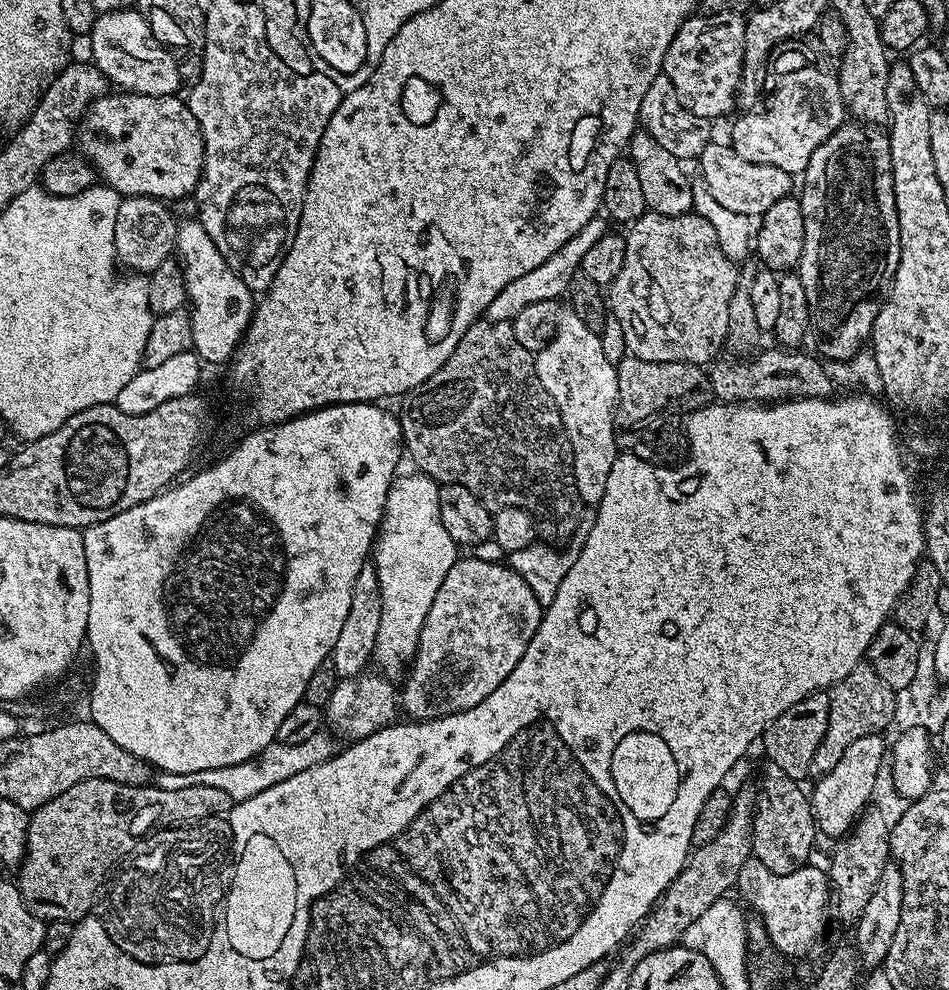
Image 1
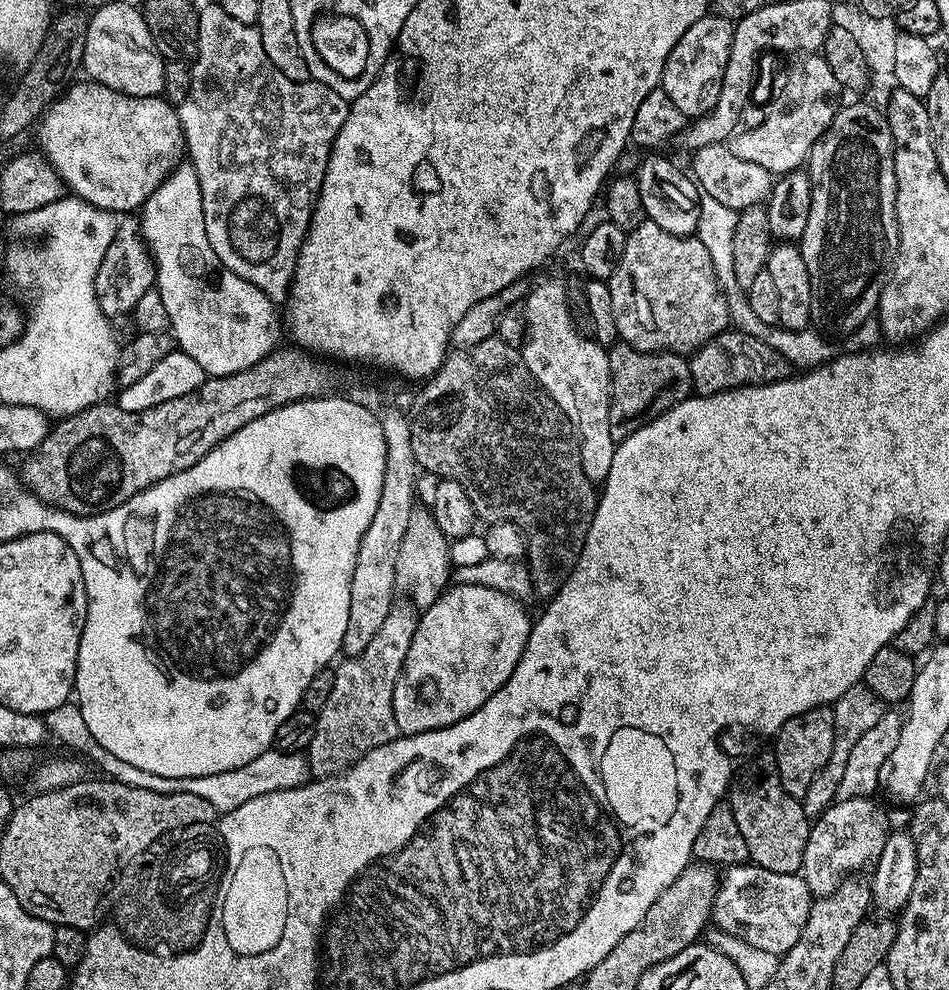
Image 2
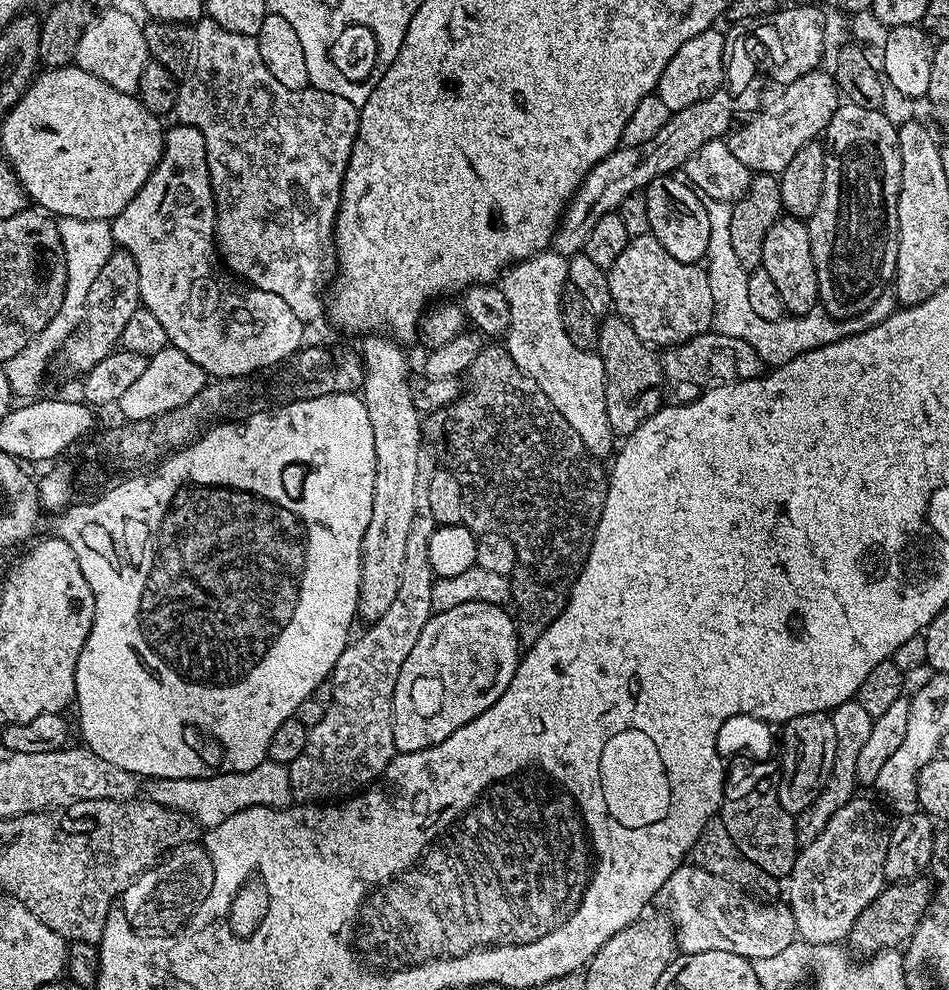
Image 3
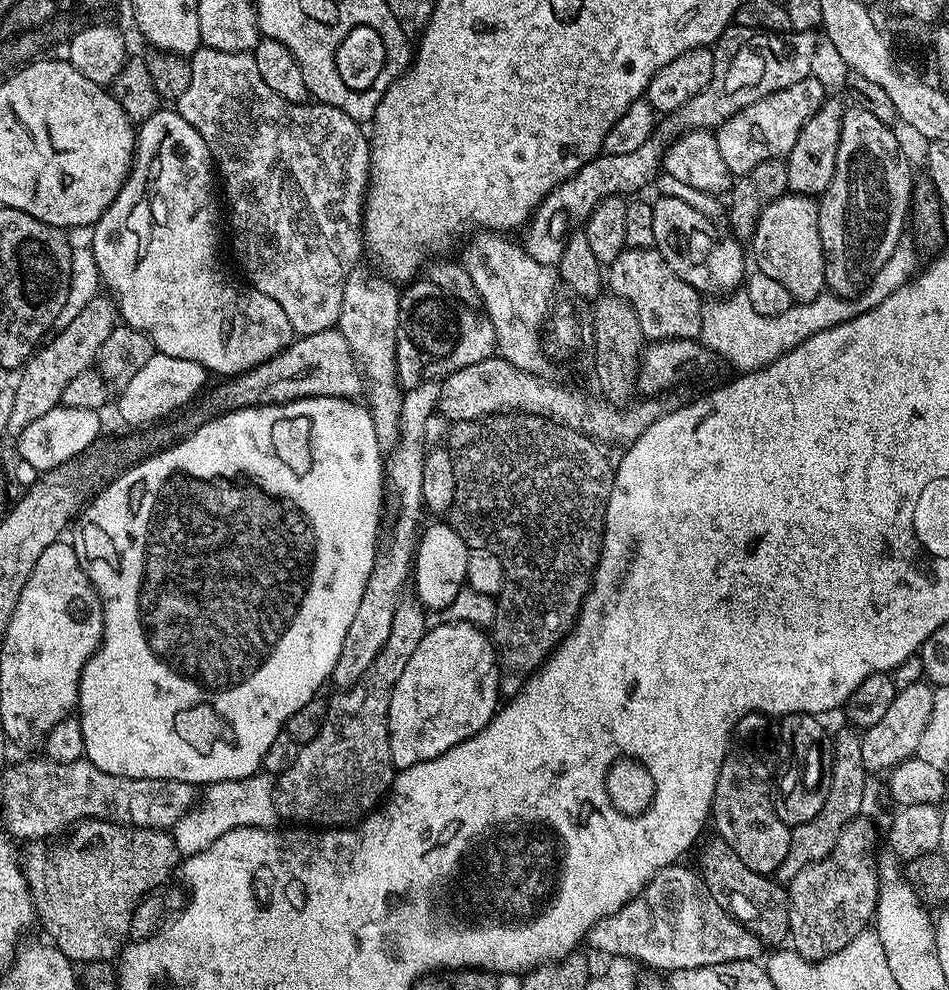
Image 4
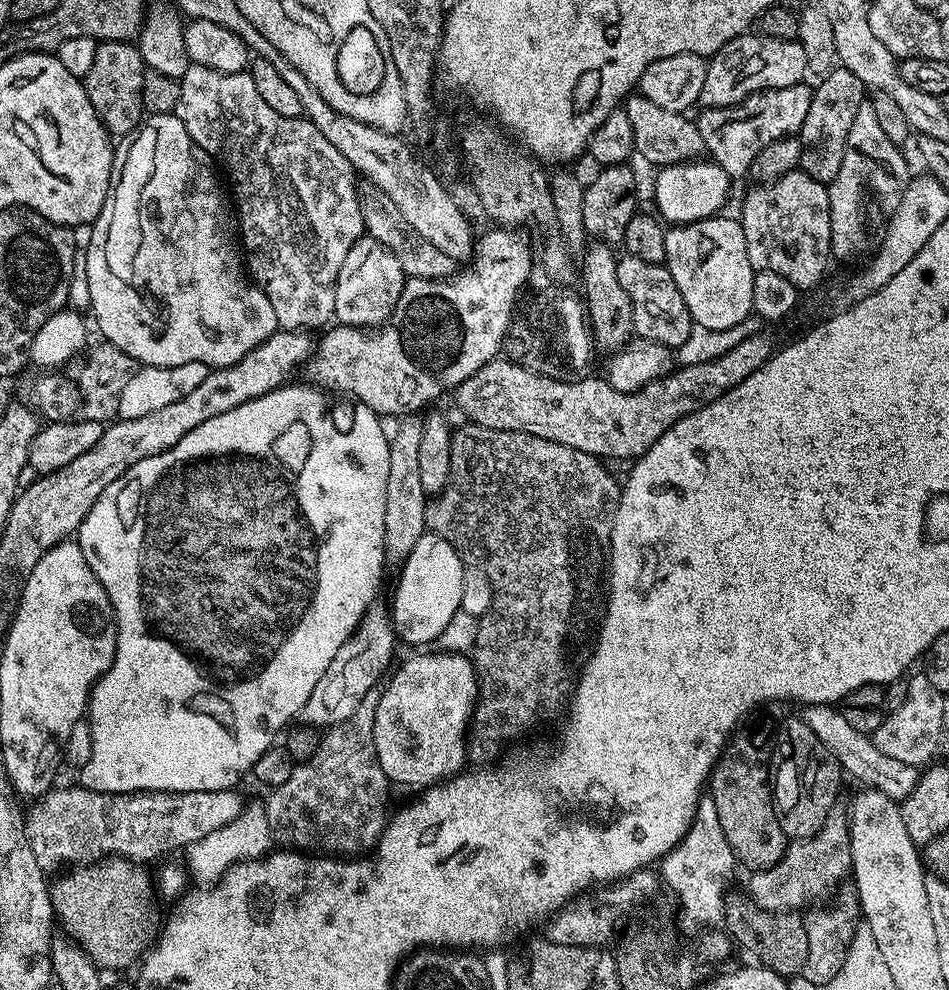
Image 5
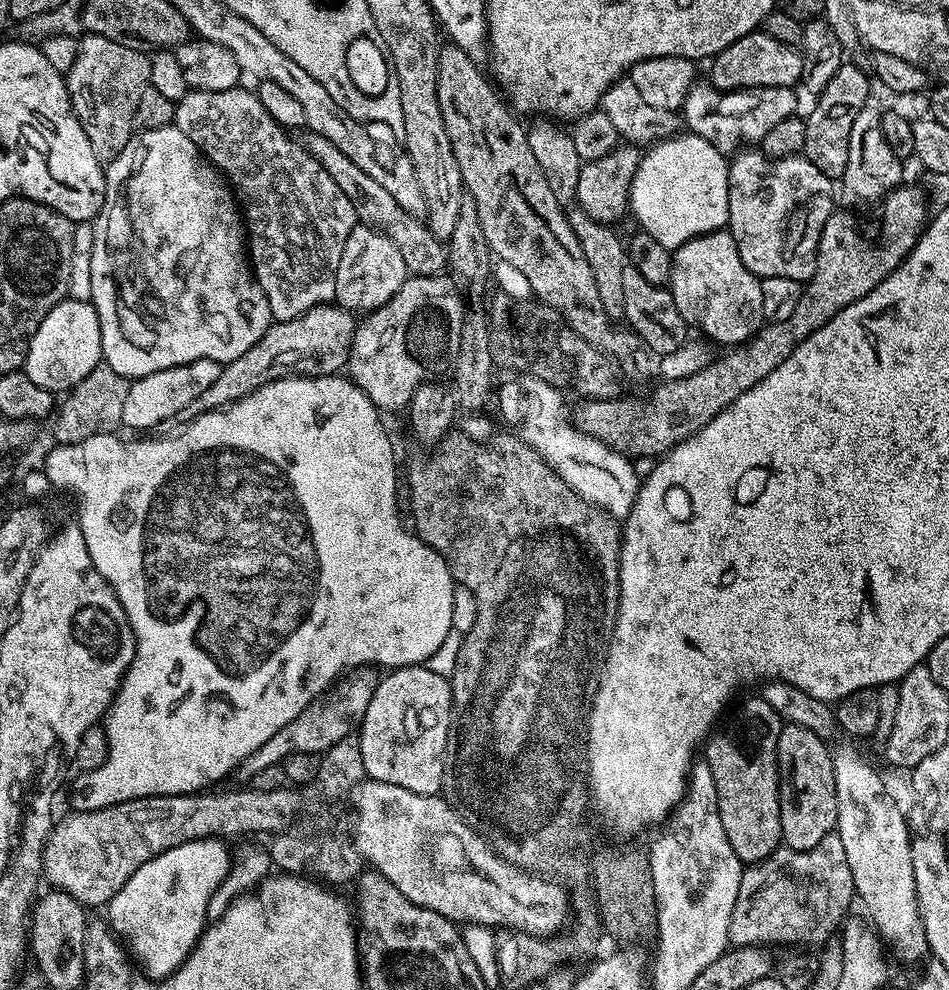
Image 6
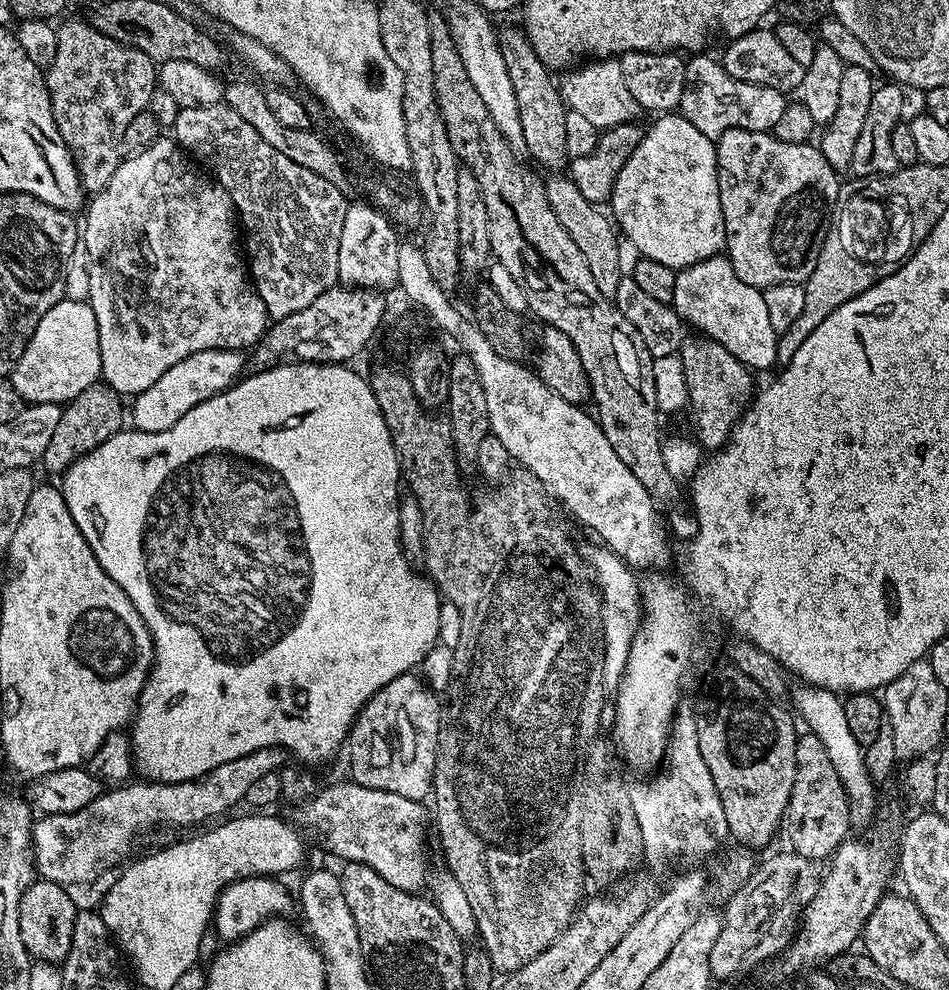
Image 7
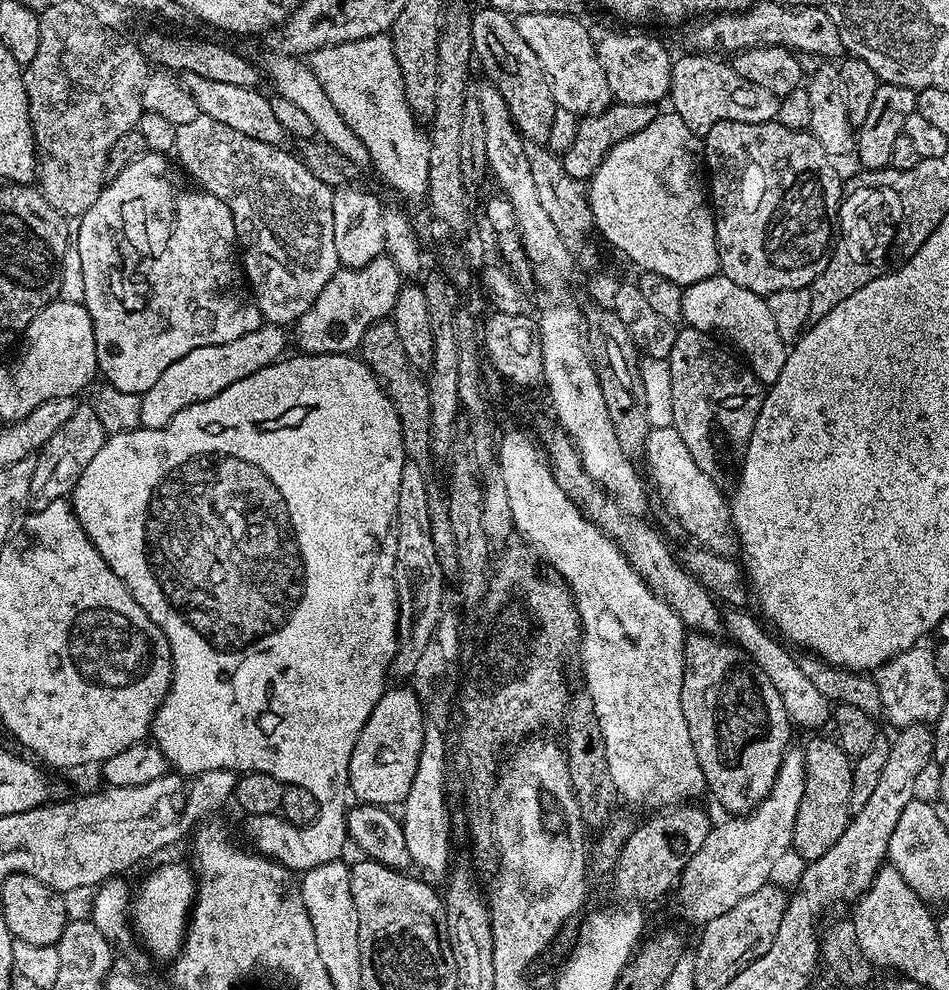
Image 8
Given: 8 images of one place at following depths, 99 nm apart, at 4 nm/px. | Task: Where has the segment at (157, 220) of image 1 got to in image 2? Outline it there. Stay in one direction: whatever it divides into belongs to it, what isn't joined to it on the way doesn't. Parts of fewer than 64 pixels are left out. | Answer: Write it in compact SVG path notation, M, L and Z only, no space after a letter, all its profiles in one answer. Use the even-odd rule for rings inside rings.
M132 214L121 215L116 222L114 242L110 242L110 250L106 252L106 258L102 258L102 266L98 266L96 275L96 297L102 310L109 314L131 313L138 298L154 287L155 282L156 261L152 259L148 241L144 239L141 221Z

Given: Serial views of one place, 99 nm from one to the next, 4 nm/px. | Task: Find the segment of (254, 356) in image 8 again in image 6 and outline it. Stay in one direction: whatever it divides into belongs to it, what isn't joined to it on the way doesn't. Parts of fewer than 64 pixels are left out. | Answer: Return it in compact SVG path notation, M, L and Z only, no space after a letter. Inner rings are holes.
M195 360L182 366L170 366L154 374L131 381L126 390L126 402L122 405L122 425L127 428L156 428L167 420L176 420L180 412L198 394L203 394L218 379L221 365L213 360Z

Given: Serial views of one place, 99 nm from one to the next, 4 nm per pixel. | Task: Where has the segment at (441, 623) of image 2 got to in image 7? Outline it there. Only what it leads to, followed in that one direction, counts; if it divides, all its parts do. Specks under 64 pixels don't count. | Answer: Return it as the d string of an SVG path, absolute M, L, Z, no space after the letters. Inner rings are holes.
M405 674L394 678L394 682L382 686L382 690L378 690L364 703L364 709L352 724L351 732L348 733L346 753L348 752L348 764L352 767L351 779L374 790L386 790L390 794L402 794L402 798L427 801L435 778L435 758L439 737L437 693L431 690L419 675Z

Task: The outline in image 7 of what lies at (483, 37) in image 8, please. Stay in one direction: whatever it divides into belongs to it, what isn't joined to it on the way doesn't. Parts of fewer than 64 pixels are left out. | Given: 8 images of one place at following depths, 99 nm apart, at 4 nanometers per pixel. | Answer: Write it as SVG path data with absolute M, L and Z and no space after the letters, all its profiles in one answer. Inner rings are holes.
M519 27L500 28L496 33L498 46L501 48L503 61L510 72L514 95L518 98L519 117L522 120L522 133L526 138L526 150L548 170L560 170L569 163L570 157L566 150L566 114L569 109L560 97L557 81L552 81L553 73L547 64L543 64L538 54L532 49L532 43Z

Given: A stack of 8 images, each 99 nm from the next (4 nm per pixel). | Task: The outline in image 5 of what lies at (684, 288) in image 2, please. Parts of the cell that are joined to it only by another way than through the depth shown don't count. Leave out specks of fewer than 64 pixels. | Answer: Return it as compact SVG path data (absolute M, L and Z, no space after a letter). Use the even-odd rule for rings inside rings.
M624 254L617 259L616 273L618 282L622 282L622 290L630 294L630 302L634 310L635 335L642 340L653 340L667 348L679 350L682 342L690 338L690 330L694 327L692 315L686 306L678 286L674 286L674 278L668 273L664 264L642 262L642 258Z

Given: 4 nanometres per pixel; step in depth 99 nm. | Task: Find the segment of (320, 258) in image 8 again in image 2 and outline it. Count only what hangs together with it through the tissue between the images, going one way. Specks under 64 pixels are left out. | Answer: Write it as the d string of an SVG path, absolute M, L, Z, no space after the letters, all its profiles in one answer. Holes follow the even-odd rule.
M211 2L199 9L198 18L198 42L194 59L191 61L190 82L188 93L184 96L184 101L178 104L180 113L180 125L184 131L184 142L186 154L198 174L198 186L202 190L202 214L206 218L206 238L210 238L210 246L214 246L214 254L229 268L238 274L238 278L246 278L262 294L266 294L274 302L287 301L288 293L292 286L292 275L296 272L296 255L300 252L300 247L304 241L305 234L308 233L308 224L312 220L312 209L316 207L316 195L320 192L324 171L328 165L328 159L332 153L332 143L334 138L338 138L338 130L342 130L342 122L346 122L348 117L347 99L341 93L330 90L322 82L314 79L291 80L266 58L266 50L262 50L262 38L255 23L239 21L238 18L231 17L217 2Z

